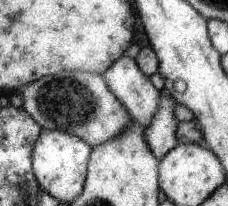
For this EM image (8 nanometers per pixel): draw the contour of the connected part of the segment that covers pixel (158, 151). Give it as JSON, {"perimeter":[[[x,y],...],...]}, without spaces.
{"perimeter":[[[165,90],[160,91],[161,100],[154,120],[143,131],[146,143],[155,157],[162,158],[178,142],[175,138],[176,120],[173,116],[174,98]]]}

